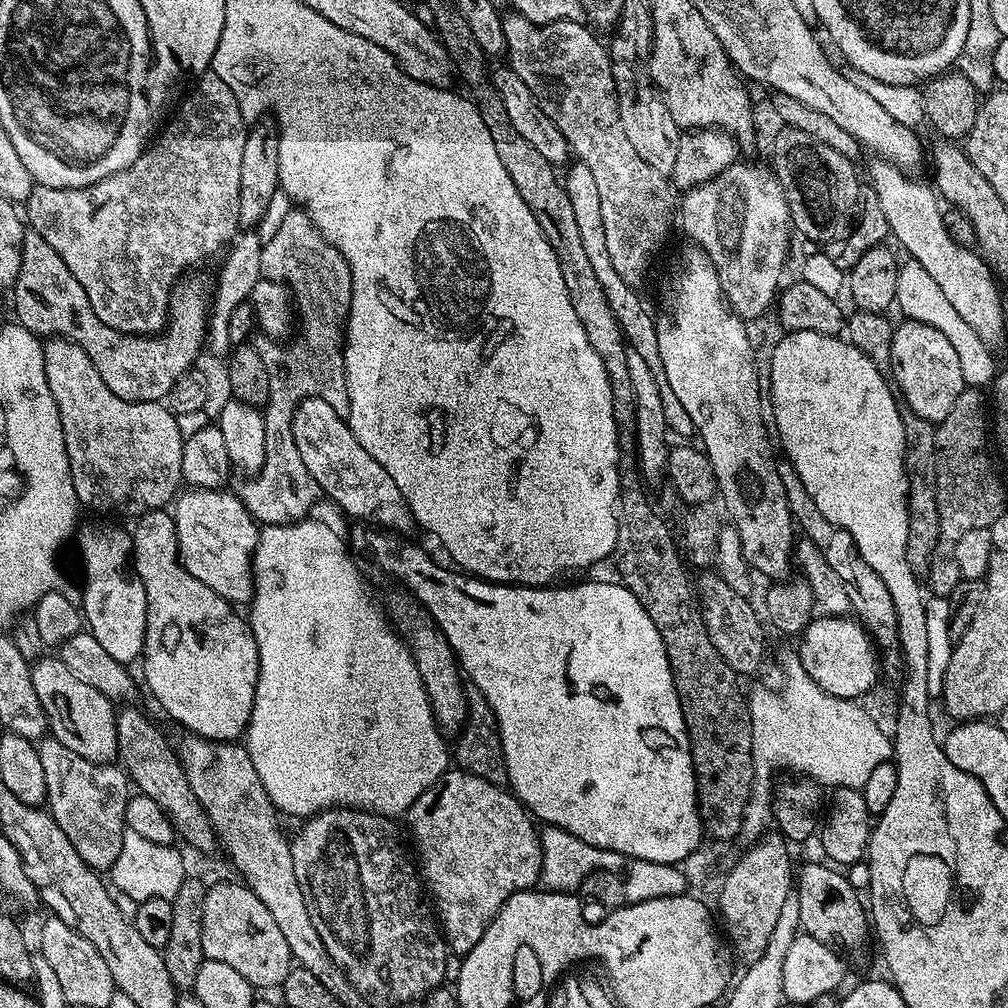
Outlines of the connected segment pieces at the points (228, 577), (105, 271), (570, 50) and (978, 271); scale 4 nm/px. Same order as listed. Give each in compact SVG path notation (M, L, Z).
M188 486L177 495L174 501L176 517L176 537L180 561L184 568L198 578L205 586L210 586L214 594L226 598L233 606L247 605L252 599L252 555L256 542L260 537L258 522L240 501L235 491L228 492L224 488L206 488L203 486Z
M211 70L205 72L195 81L195 84L196 89L184 101L183 99L179 101L181 104L180 109L178 109L179 104L175 109L176 117L172 121L169 119L163 125L162 131L155 137L154 142L149 143L143 154L133 164L126 166L126 170L118 170L118 174L110 174L110 178L102 178L85 188L55 188L36 184L26 201L26 207L28 207L26 220L31 231L42 234L42 238L46 238L46 242L50 242L54 250L58 250L58 258L62 258L70 274L74 274L74 278L82 282L86 290L86 298L90 298L90 306L94 314L98 314L98 318L102 318L106 326L119 332L129 332L135 336L151 336L163 332L168 318L168 303L172 286L181 279L182 273L188 270L183 270L183 268L188 268L191 264L196 264L199 260L214 255L220 247L223 249L237 235L241 227L238 198L242 190L242 146L246 146L249 125L238 106L238 98L234 98L234 90L230 90L230 86L226 86L226 82L222 82L222 78L218 78L215 72Z
M512 14L512 17L504 20L504 33L508 43L506 60L516 71L518 78L522 78L522 82L526 82L532 93L540 99L544 113L556 123L558 130L562 130L575 159L590 166L598 185L598 198L602 201L602 223L606 229L606 246L610 249L614 270L622 274L622 282L639 289L652 259L667 242L672 224L674 228L674 188L669 177L654 170L650 162L645 162L638 150L634 150L630 138L626 138L626 130L622 130L622 118L618 114L616 83L609 49L600 45L599 38L595 36L597 33L587 23L580 23L579 19L554 20L550 26L541 27L525 16Z
M873 159L868 168L870 187L878 194L878 202L882 202L882 214L886 214L889 233L908 251L907 255L918 262L918 266L926 266L930 278L934 278L937 286L942 286L942 294L958 310L961 318L966 318L974 329L974 334L982 338L989 346L1004 336L1004 304L996 290L994 273L987 260L979 251L960 246L950 238L950 230L946 230L944 212L940 208L941 201L931 187L911 180L905 169L896 167L891 160Z

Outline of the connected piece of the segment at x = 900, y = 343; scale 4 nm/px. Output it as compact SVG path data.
M905 319L903 323L897 323L892 330L891 379L907 408L922 418L938 422L946 418L950 410L954 410L958 394L962 394L966 387L962 370L958 367L958 353L942 333L934 330L934 326L926 326L926 322L910 319Z

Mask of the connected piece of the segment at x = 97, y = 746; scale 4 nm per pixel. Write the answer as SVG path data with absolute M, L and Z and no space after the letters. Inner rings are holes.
M51 654L32 664L32 681L38 693L38 702L42 702L42 710L46 710L51 739L70 746L74 754L82 754L82 758L95 764L106 764L117 759L117 709L106 694L94 690L94 686L86 686L86 682L78 682L72 671Z

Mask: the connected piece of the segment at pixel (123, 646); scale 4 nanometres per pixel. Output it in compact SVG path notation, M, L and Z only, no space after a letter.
M96 516L92 519L83 521L76 531L84 570L84 592L80 597L82 616L106 654L128 666L131 660L139 661L144 651L146 590L131 566L131 531L112 518Z

